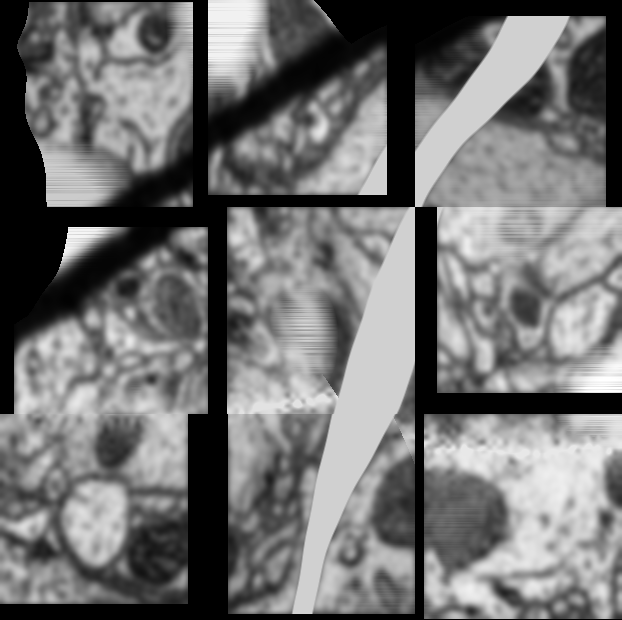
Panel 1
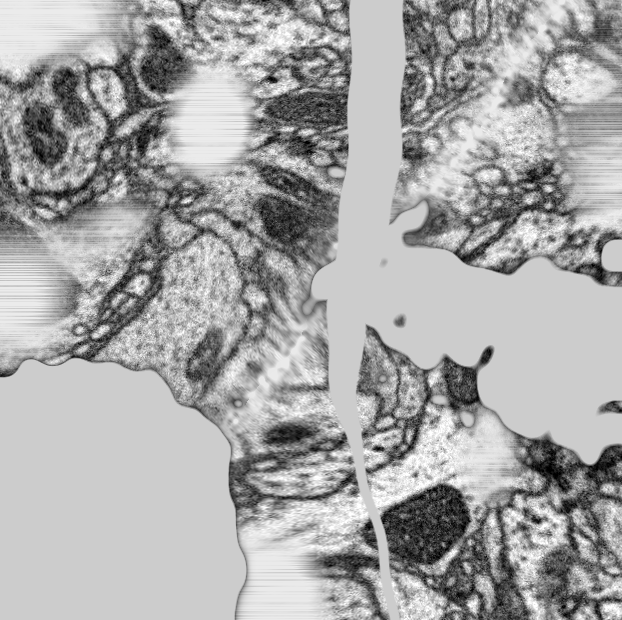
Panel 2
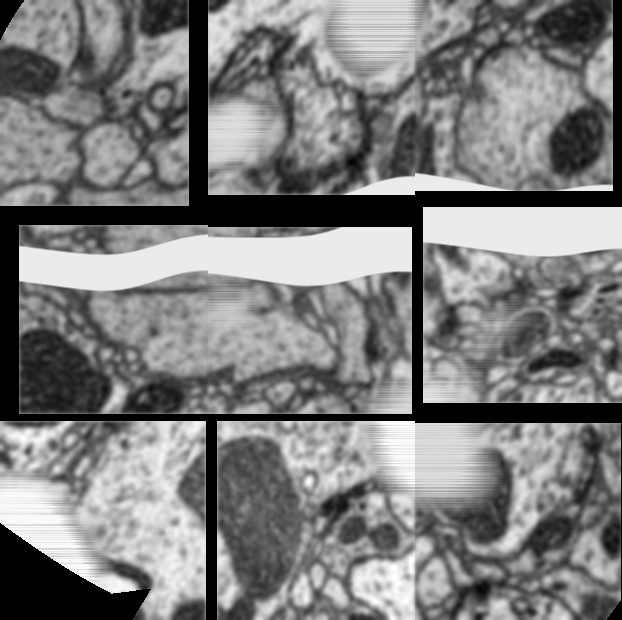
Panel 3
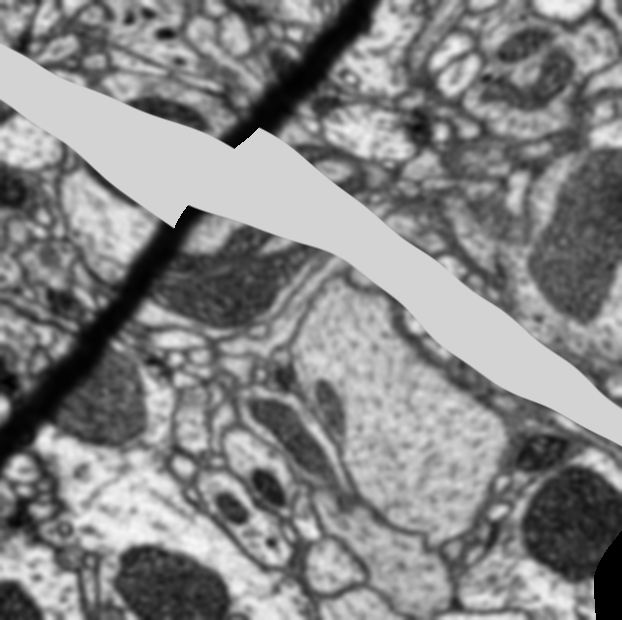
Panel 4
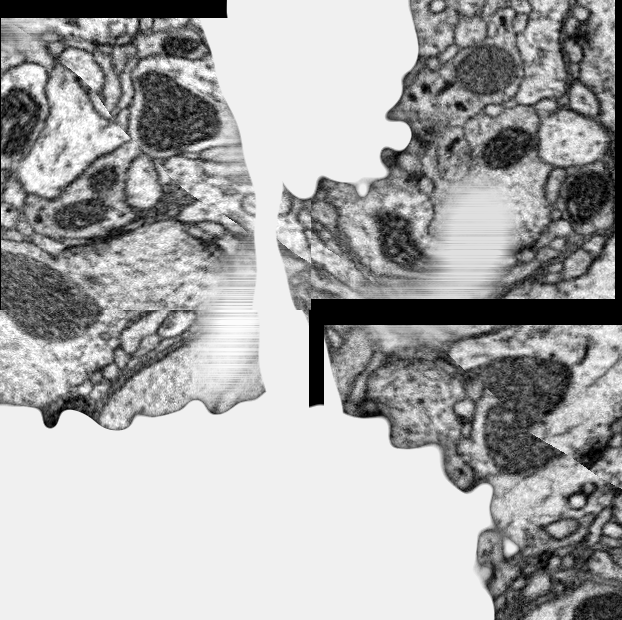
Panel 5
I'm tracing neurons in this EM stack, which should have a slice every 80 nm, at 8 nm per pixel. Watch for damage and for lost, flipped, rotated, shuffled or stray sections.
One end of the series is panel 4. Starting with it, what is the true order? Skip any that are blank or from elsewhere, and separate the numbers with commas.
4, 2, 1, 3, 5

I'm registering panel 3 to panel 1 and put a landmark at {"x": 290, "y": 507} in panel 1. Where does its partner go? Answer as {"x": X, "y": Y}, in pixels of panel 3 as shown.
{"x": 484, "y": 23}

